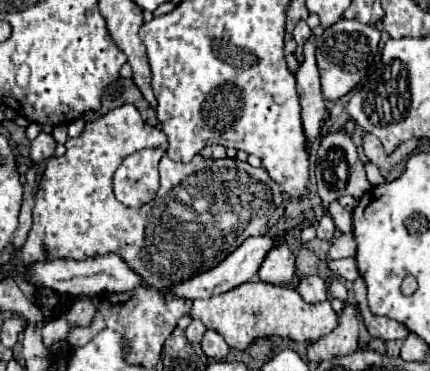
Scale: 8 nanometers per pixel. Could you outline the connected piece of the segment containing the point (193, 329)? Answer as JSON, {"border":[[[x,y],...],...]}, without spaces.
{"border":[[[193,320],[193,322],[187,326],[187,330],[185,330],[187,340],[189,340],[191,344],[201,342],[201,336],[203,336],[205,332],[207,332],[207,328],[205,328],[205,324],[203,324],[201,320]]]}

